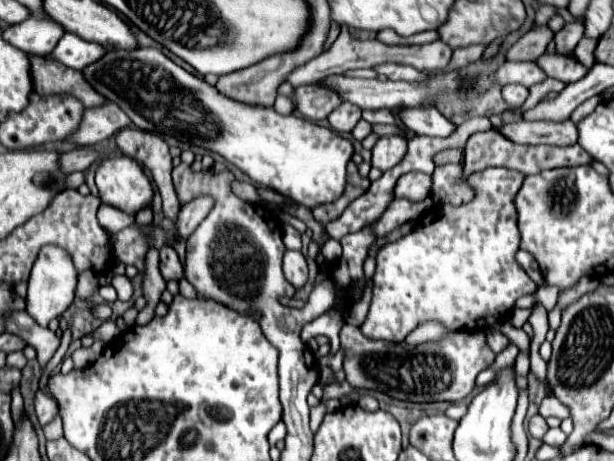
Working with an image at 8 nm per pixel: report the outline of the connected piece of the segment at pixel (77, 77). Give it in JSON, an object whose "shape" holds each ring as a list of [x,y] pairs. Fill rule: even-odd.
{"shape":[[[29,54],[29,66],[31,66],[31,82],[33,88],[39,94],[55,94],[55,92],[71,92],[75,98],[79,98],[85,108],[95,108],[105,104],[107,100],[95,92],[89,82],[83,78],[79,70],[71,70],[65,64],[57,62],[55,58],[47,56],[35,56]]]}

